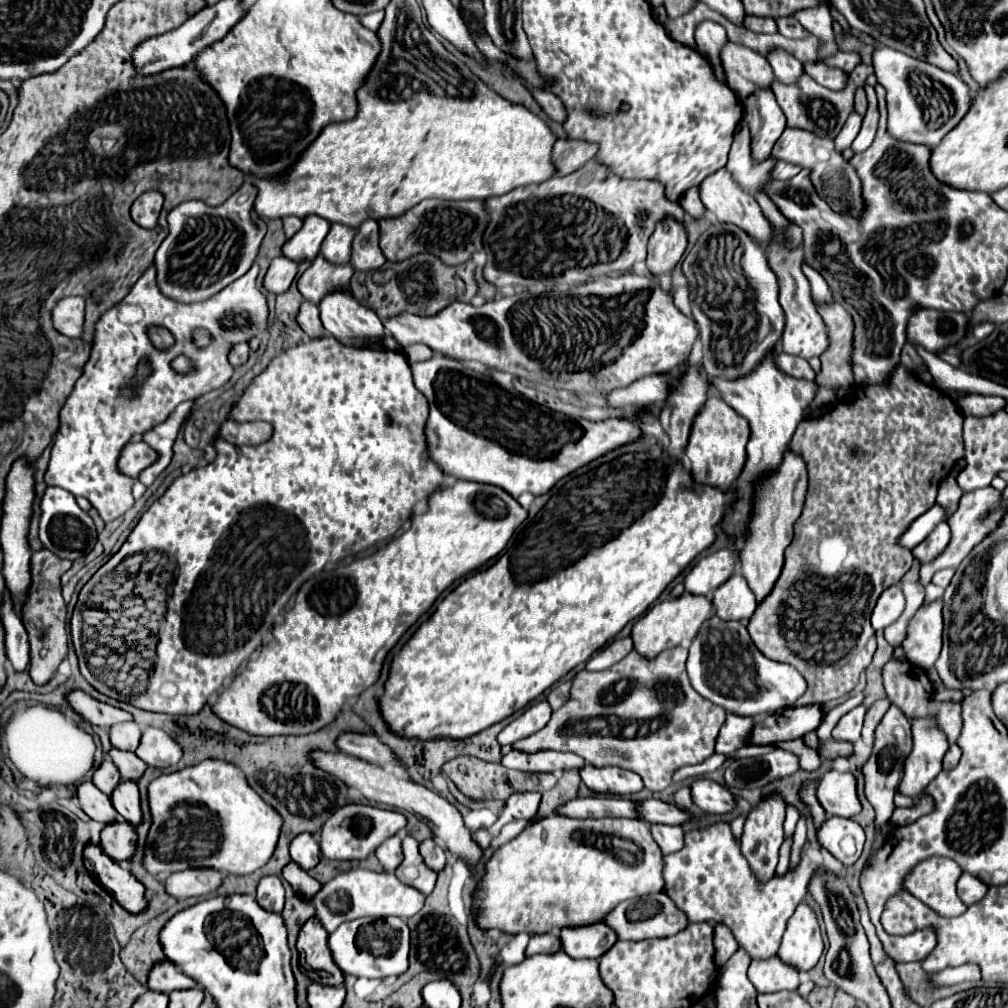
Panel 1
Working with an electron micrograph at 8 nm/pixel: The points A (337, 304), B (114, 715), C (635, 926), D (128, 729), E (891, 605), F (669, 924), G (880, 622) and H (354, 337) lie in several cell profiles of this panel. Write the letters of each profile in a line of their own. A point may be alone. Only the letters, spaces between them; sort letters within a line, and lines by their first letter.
A H
B
C F
D
E G

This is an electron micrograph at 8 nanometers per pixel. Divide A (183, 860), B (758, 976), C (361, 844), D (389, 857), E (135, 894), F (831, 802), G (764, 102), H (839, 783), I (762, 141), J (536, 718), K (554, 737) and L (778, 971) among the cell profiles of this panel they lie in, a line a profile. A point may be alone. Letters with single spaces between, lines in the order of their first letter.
A
B L
C
D
E
F H
G I
J
K

